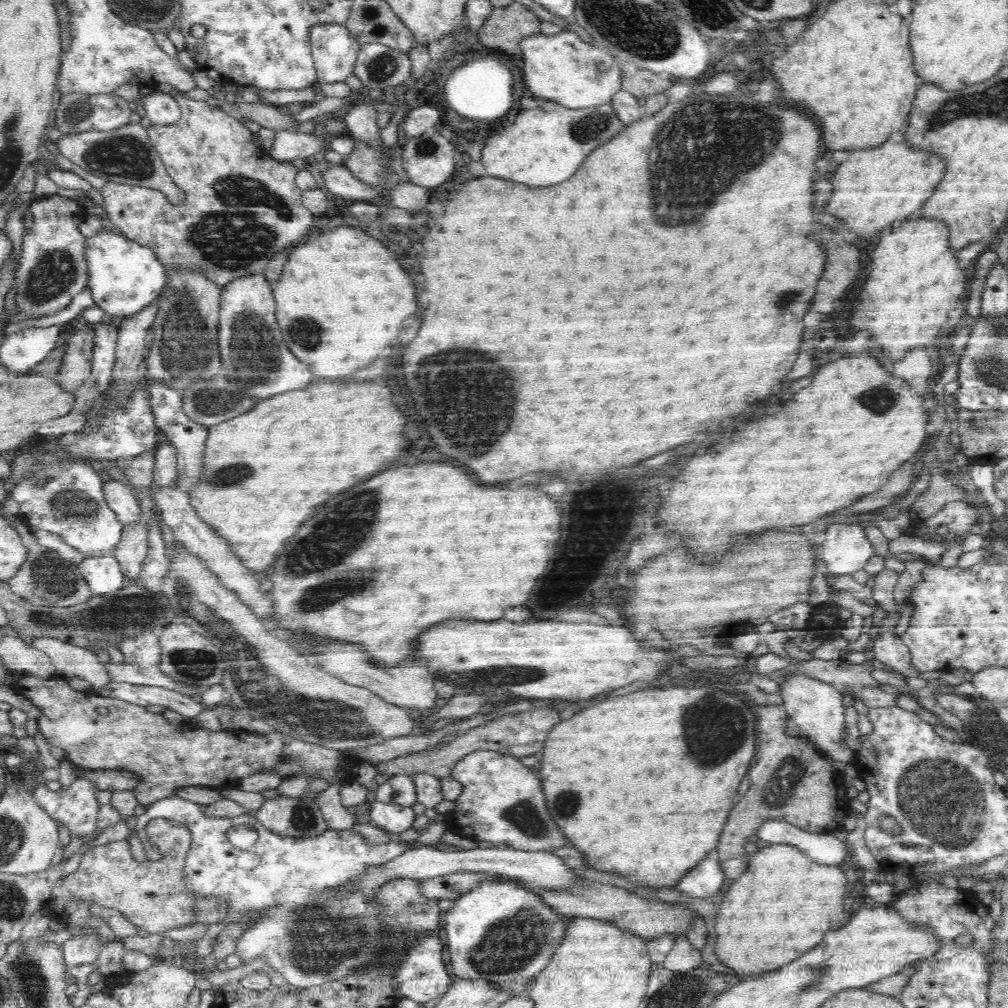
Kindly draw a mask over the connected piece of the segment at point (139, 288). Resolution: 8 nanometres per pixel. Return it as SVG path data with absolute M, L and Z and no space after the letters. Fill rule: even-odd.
M112 229L87 238L84 257L90 275L86 286L92 292L94 306L104 310L107 318L129 317L140 312L142 308L156 301L167 285L166 267L158 260L156 253L150 247L128 240Z

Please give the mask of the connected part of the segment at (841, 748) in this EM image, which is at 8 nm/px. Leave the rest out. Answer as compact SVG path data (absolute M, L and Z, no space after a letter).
M800 672L786 673L778 682L783 705L792 722L796 722L800 736L815 744L819 750L829 754L829 758L849 763L854 758L854 753L846 745L844 739L846 726L845 707L842 705L843 694L831 684L816 680Z

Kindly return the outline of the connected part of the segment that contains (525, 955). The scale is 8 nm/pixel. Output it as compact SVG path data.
M517 882L483 884L454 899L454 906L445 912L450 968L459 979L484 980L500 990L523 995L548 966L564 938L566 922L541 896Z

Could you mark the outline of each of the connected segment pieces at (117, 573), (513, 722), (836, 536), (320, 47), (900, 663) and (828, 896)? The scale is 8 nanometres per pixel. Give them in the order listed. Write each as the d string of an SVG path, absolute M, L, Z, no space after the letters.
M112 551L103 555L84 557L78 567L94 596L105 595L124 588L122 581L124 573Z
M536 708L533 711L500 715L488 721L485 725L460 732L459 735L456 735L447 743L440 743L434 748L424 749L407 757L396 757L392 760L378 763L375 768L377 772L384 774L387 778L396 776L396 774L407 774L412 777L418 772L423 772L441 779L450 776L454 764L475 750L493 748L500 754L508 754L508 756L515 756L518 759L523 756L532 756L542 752L544 741L548 736L548 732L550 732L550 728L556 722L560 722L560 718L562 716L558 716L558 712L554 708Z
M834 523L821 536L819 557L826 564L826 573L851 575L862 570L871 556L874 545L866 539L862 523Z
M325 24L312 28L311 54L317 74L316 85L342 82L352 75L360 47L361 44L349 33L345 24Z
M881 628L876 638L872 652L875 659L890 666L895 672L908 676L918 677L921 673L914 669L909 648L902 642L900 636L893 633L893 628Z
M774 844L760 848L760 851L748 855L748 862L750 864L746 872L726 891L713 921L717 934L715 951L720 962L732 968L735 974L742 974L740 978L752 979L752 976L744 974L750 974L754 968L762 968L766 972L778 970L780 966L794 962L806 950L814 949L814 946L824 940L824 934L828 930L840 926L842 920L838 920L838 910L844 914L842 898L847 879L839 866L816 864L791 845Z

